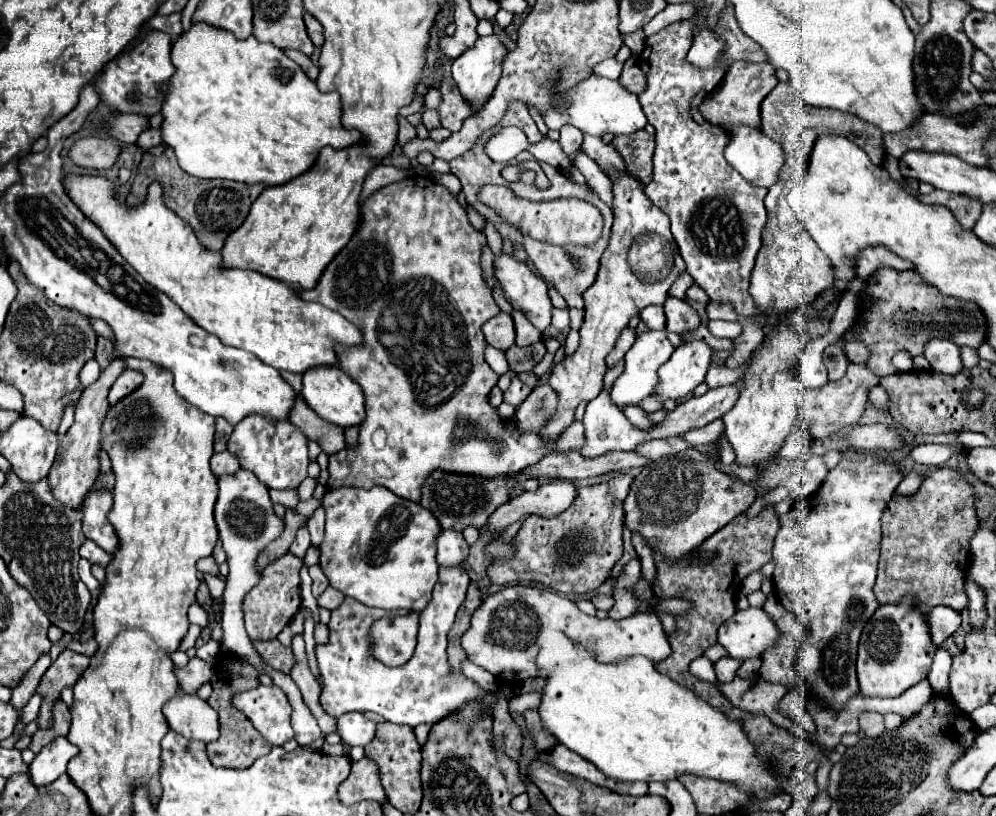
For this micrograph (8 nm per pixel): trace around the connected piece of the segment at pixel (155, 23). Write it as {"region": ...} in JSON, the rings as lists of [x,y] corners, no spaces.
{"region":[[[180,11],[172,13],[172,15],[164,15],[164,17],[154,15],[152,19],[146,21],[146,27],[164,31],[164,33],[168,33],[172,39],[176,39],[176,37],[182,33],[182,21],[180,21],[180,19],[182,19],[182,13],[180,13]]]}

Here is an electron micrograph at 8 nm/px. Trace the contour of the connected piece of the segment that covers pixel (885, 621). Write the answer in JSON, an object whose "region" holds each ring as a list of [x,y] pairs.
{"region":[[[902,599],[900,603],[878,607],[872,619],[866,623],[860,637],[858,659],[856,659],[860,693],[866,697],[902,695],[908,687],[928,677],[934,653],[936,647],[930,641],[924,615],[914,607],[914,603]]]}

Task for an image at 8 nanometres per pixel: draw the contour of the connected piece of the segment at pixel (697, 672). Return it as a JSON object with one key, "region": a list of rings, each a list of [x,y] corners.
{"region":[[[706,657],[694,659],[694,661],[690,663],[690,673],[692,673],[696,679],[704,681],[704,683],[712,683],[712,685],[718,683],[718,681],[716,681],[716,675],[714,675],[714,665],[712,665],[712,661],[708,661]]]}

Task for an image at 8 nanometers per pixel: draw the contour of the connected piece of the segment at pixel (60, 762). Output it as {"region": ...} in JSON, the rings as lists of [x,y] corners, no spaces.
{"region":[[[66,737],[54,739],[48,747],[44,747],[34,761],[30,763],[30,781],[36,787],[44,787],[50,785],[52,781],[56,781],[62,773],[66,773],[66,765],[68,761],[78,753],[78,747],[72,745]]]}

